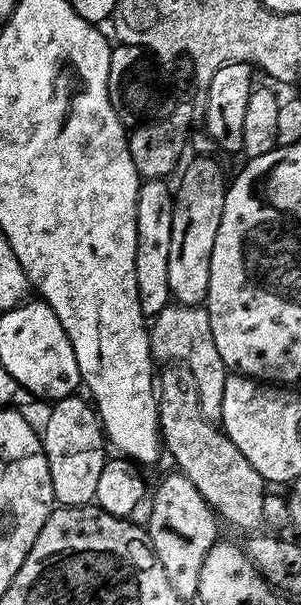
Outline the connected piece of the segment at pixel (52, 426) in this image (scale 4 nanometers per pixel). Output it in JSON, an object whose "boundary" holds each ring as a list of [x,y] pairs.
{"boundary":[[[79,394],[68,396],[66,399],[57,399],[51,404],[52,412],[48,415],[44,427],[48,432],[43,432],[42,442],[46,461],[50,465],[50,477],[52,478],[52,493],[55,502],[62,507],[83,507],[91,504],[96,495],[96,490],[101,490],[102,480],[106,475],[106,434],[100,425],[100,416],[93,404],[87,398],[80,399]]]}

